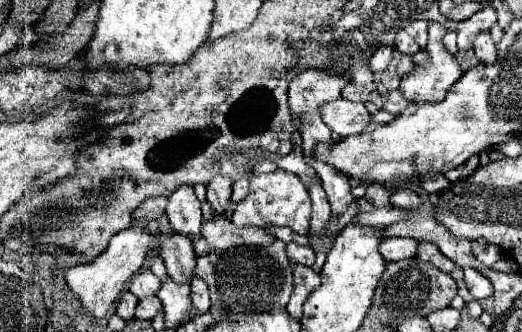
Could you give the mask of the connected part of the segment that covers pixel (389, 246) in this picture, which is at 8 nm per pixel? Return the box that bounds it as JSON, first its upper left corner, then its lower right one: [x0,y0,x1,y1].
[379,237,417,261]

